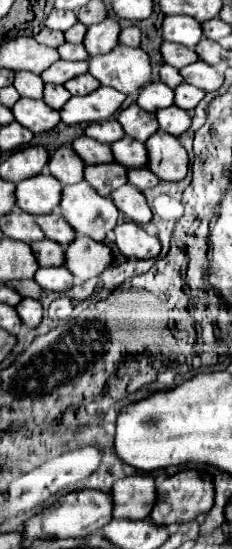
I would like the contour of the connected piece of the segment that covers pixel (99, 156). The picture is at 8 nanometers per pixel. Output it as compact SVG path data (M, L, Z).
M78 137L72 143L72 149L80 155L80 159L84 163L108 163L108 161L114 161L110 145L100 143L100 141L92 139L92 137Z

